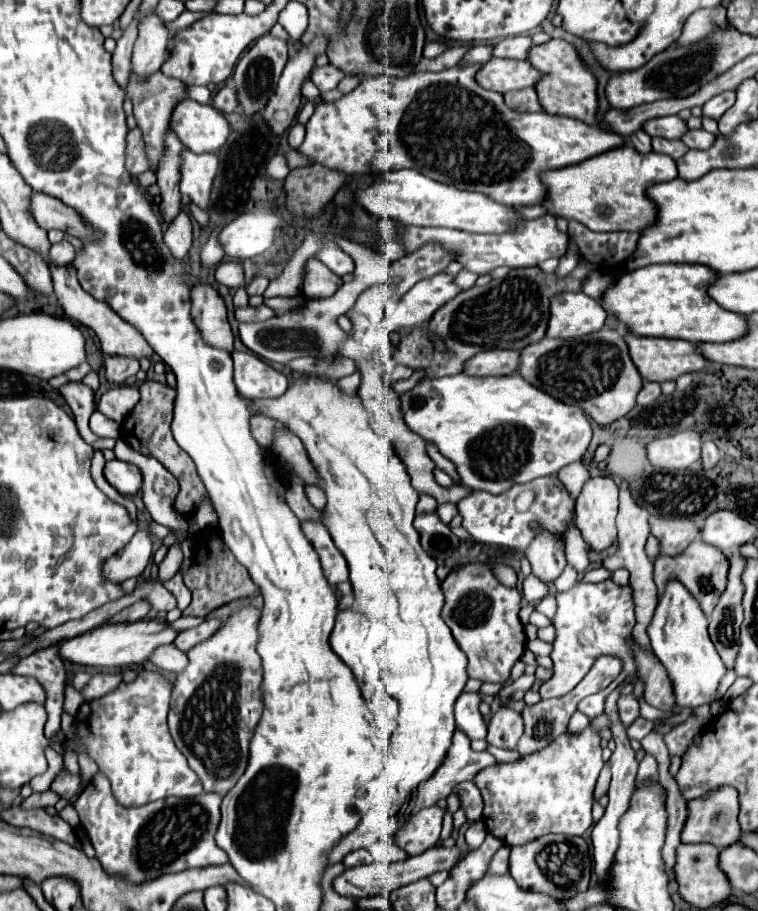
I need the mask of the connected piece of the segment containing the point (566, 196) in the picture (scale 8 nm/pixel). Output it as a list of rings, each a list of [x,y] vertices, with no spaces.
[[[631,144],[611,148],[599,156],[587,158],[579,164],[543,172],[541,182],[547,190],[543,206],[555,218],[577,220],[593,232],[641,232],[655,218],[655,206],[647,200],[645,190],[651,184],[669,182],[677,178],[677,164],[663,154],[641,154]]]

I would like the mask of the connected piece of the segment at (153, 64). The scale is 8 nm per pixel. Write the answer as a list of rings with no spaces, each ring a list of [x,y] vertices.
[[[151,14],[139,24],[139,36],[135,40],[131,70],[139,80],[147,80],[153,72],[161,68],[165,62],[169,44],[169,32],[165,30],[163,22]]]

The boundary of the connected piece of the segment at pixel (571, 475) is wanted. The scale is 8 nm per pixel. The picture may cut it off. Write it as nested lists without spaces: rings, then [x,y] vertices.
[[[575,462],[575,464],[569,464],[565,470],[561,470],[557,474],[557,478],[567,488],[571,498],[577,498],[581,488],[583,488],[583,484],[585,484],[585,480],[589,478],[589,470],[585,468],[583,462]]]

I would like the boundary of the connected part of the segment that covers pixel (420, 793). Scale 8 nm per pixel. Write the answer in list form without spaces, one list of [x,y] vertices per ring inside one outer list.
[[[455,728],[455,734],[451,738],[451,746],[445,754],[445,760],[443,764],[433,772],[431,778],[427,778],[425,782],[421,782],[417,788],[415,788],[415,798],[411,798],[411,802],[407,804],[407,808],[403,808],[401,812],[397,812],[397,824],[401,826],[403,822],[407,822],[413,814],[417,814],[421,808],[427,808],[427,806],[433,806],[439,798],[447,798],[451,794],[451,788],[459,782],[465,782],[465,780],[473,780],[475,774],[491,764],[495,764],[497,760],[489,754],[489,752],[475,752],[471,750],[469,746],[469,738],[463,736],[463,732],[459,728]]]

